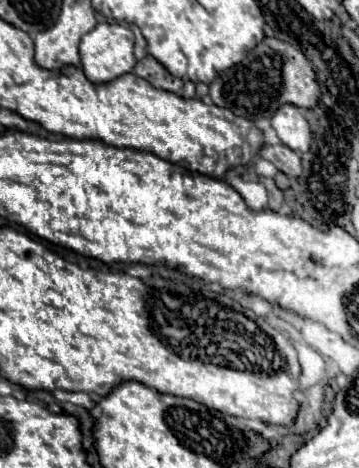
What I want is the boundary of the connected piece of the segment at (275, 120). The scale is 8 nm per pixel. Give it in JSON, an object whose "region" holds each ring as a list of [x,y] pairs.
{"region":[[[283,104],[271,116],[271,126],[275,128],[279,140],[295,152],[307,152],[311,146],[311,130],[297,106]]]}

